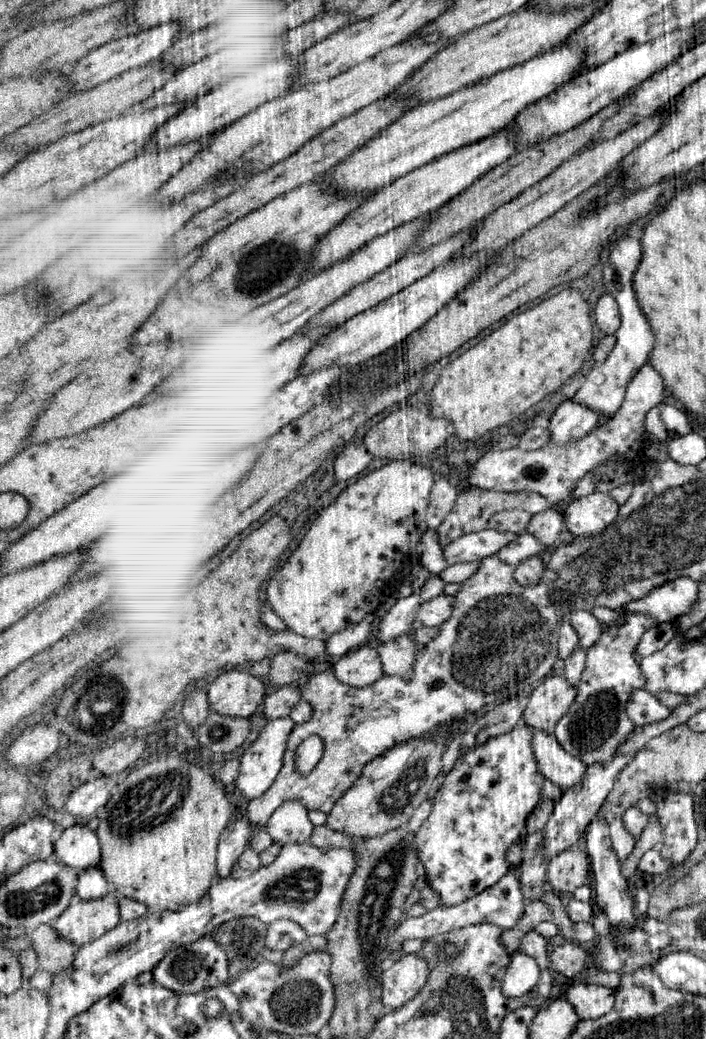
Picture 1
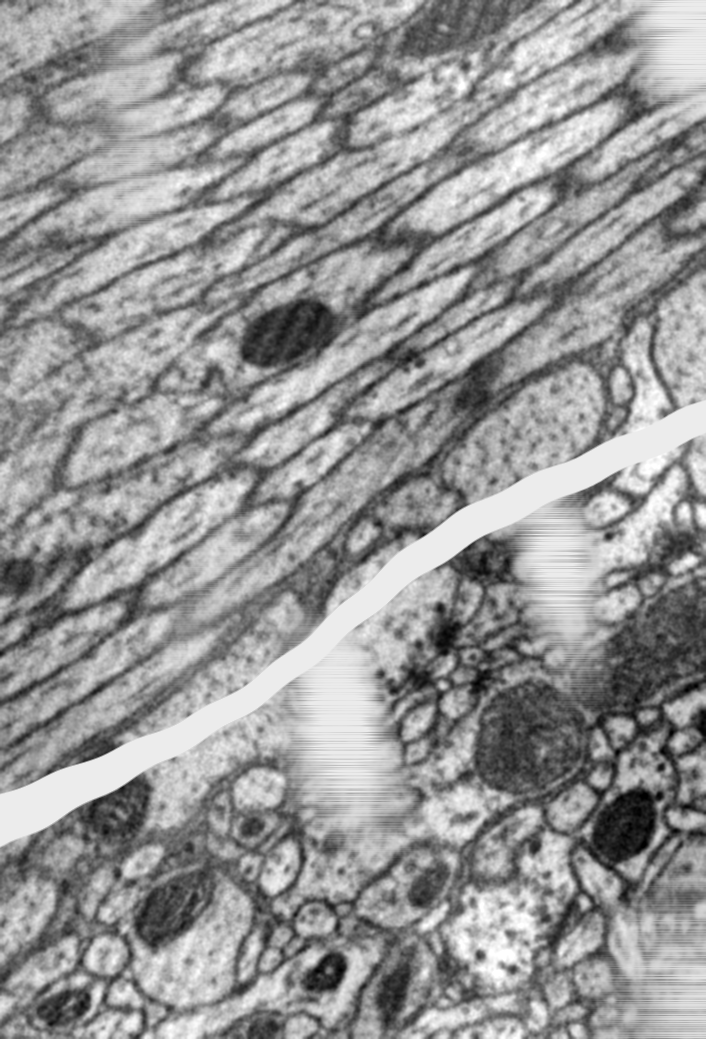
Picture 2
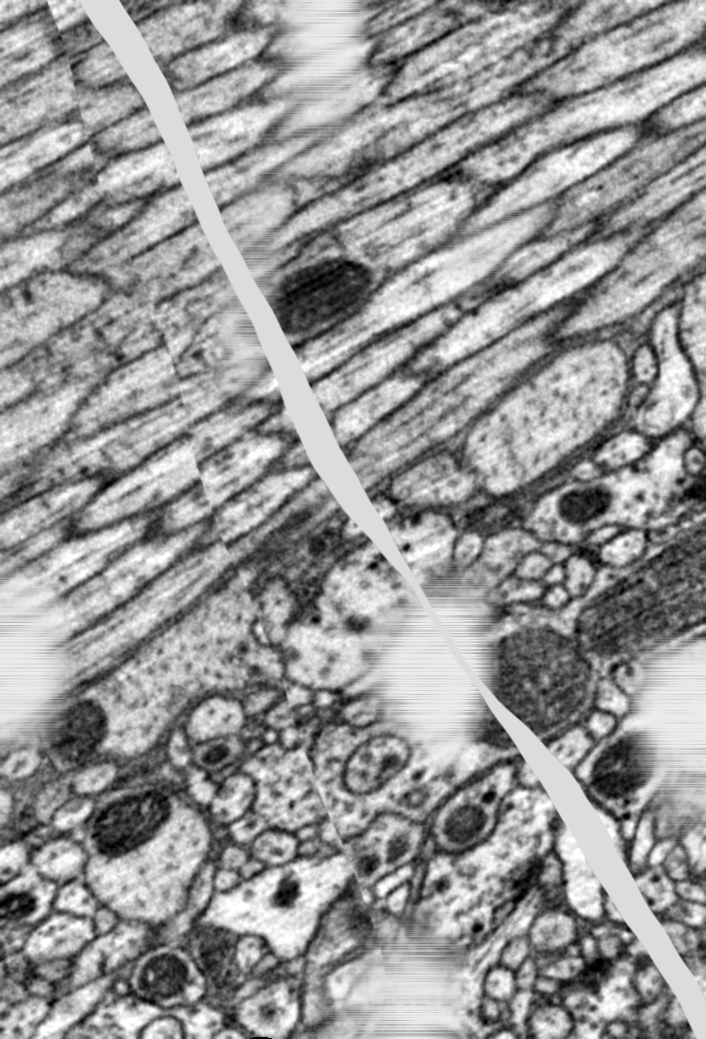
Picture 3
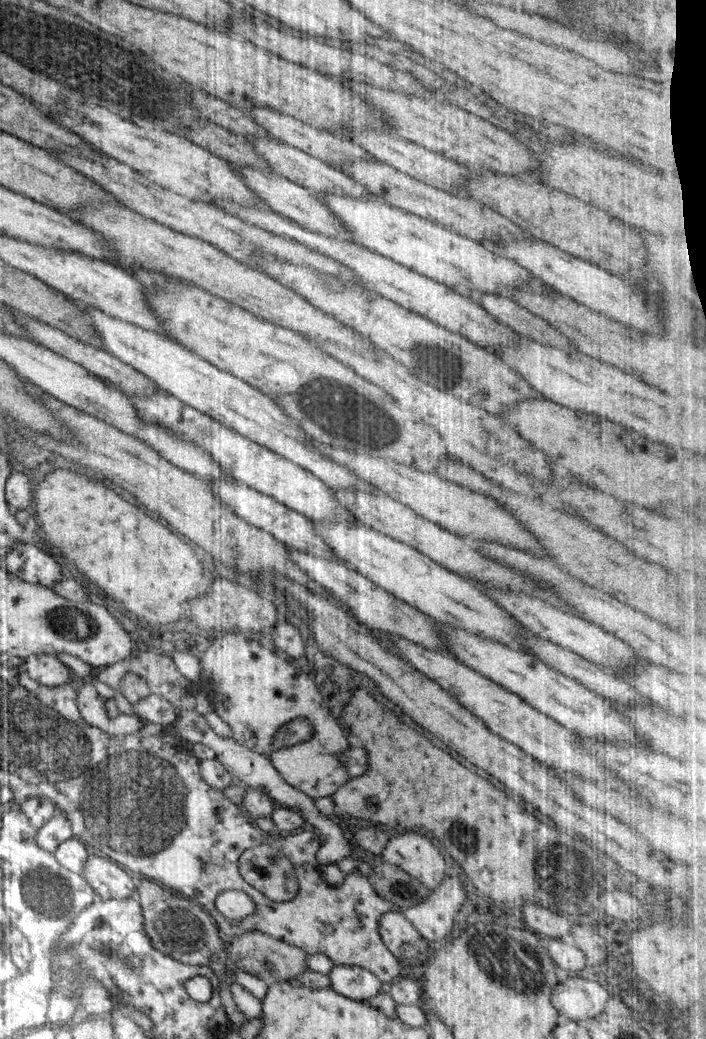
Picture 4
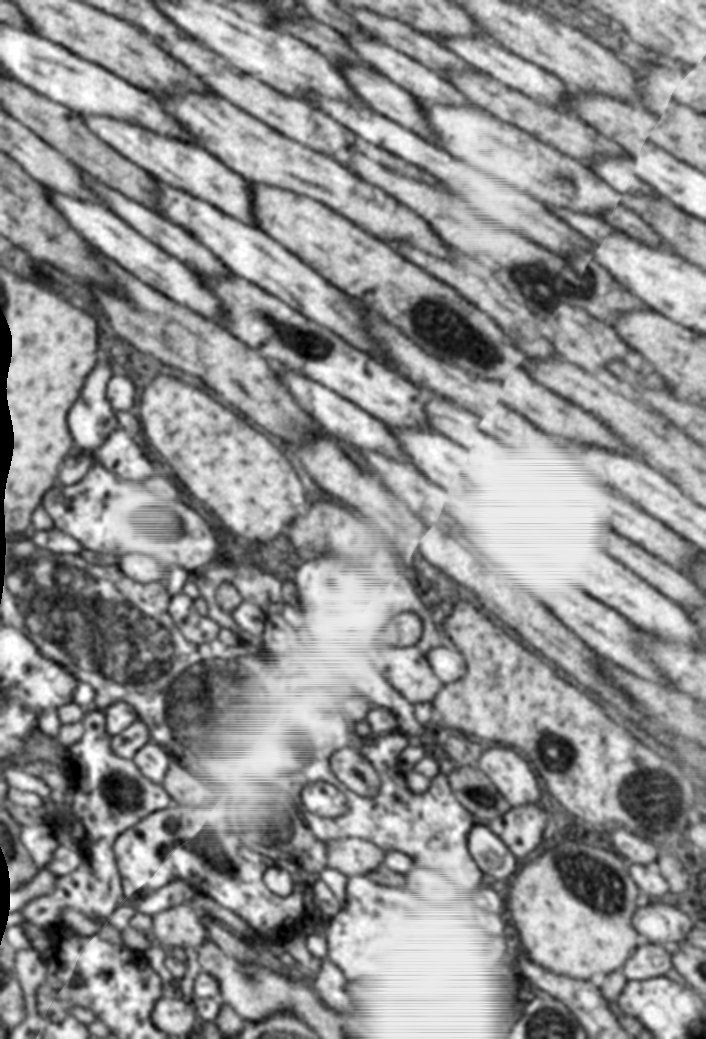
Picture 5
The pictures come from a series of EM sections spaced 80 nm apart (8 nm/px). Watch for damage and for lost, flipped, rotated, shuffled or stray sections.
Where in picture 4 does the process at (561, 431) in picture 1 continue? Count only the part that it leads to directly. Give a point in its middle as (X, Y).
(25, 561)

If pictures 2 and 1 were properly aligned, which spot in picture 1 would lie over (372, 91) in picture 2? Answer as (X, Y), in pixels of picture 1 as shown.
(349, 16)

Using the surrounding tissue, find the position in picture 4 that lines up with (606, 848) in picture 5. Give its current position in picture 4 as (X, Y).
(521, 931)

